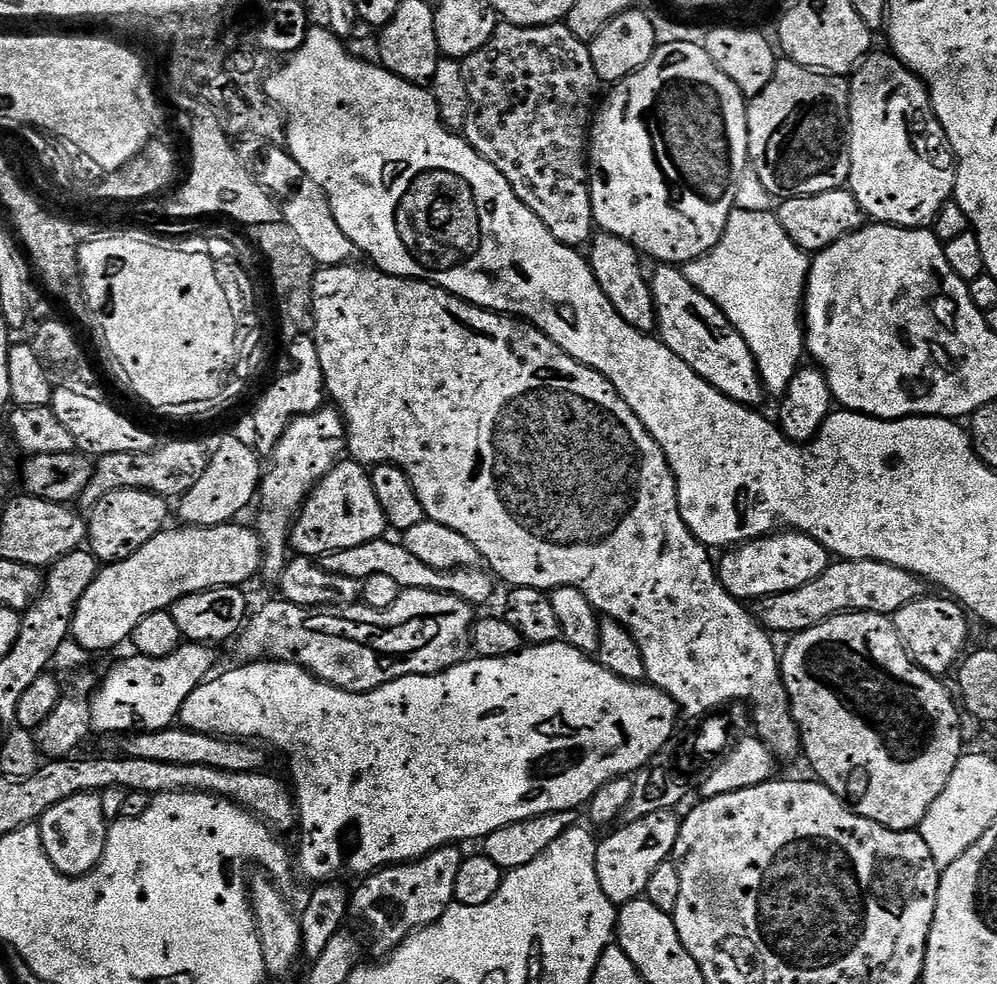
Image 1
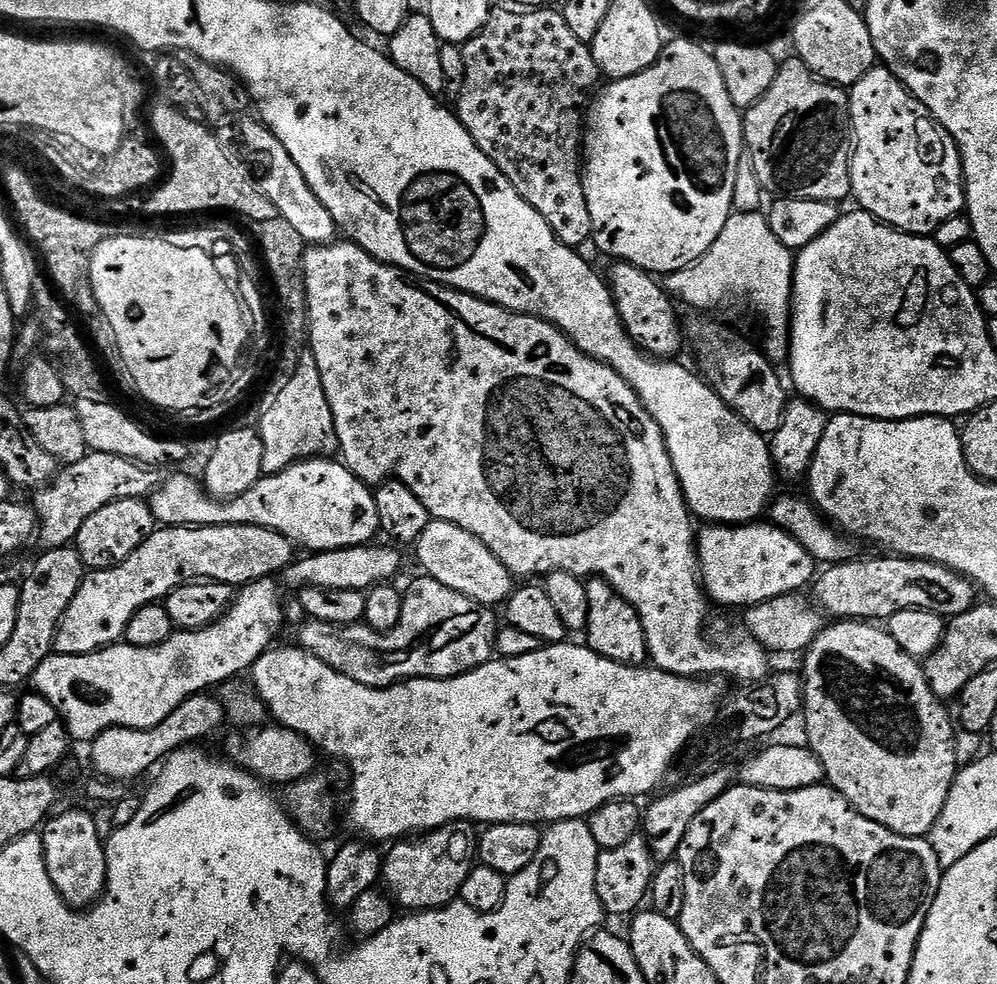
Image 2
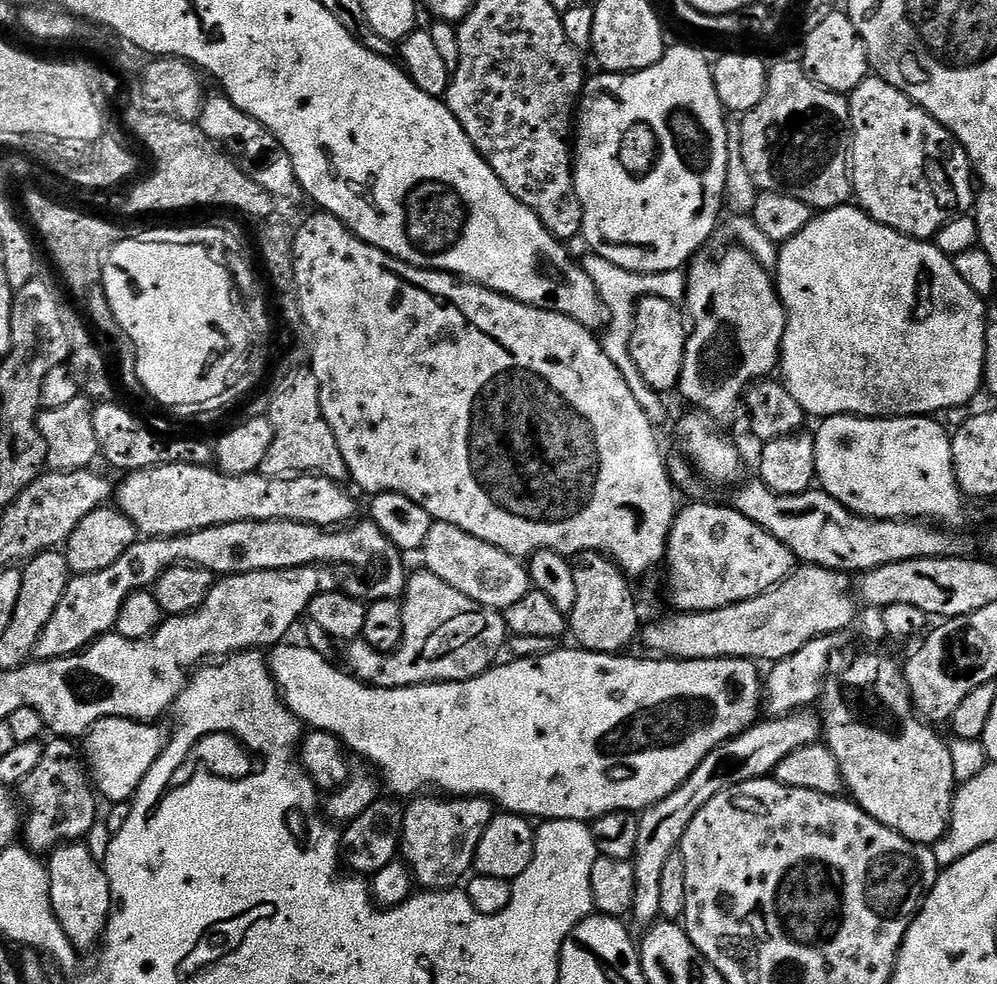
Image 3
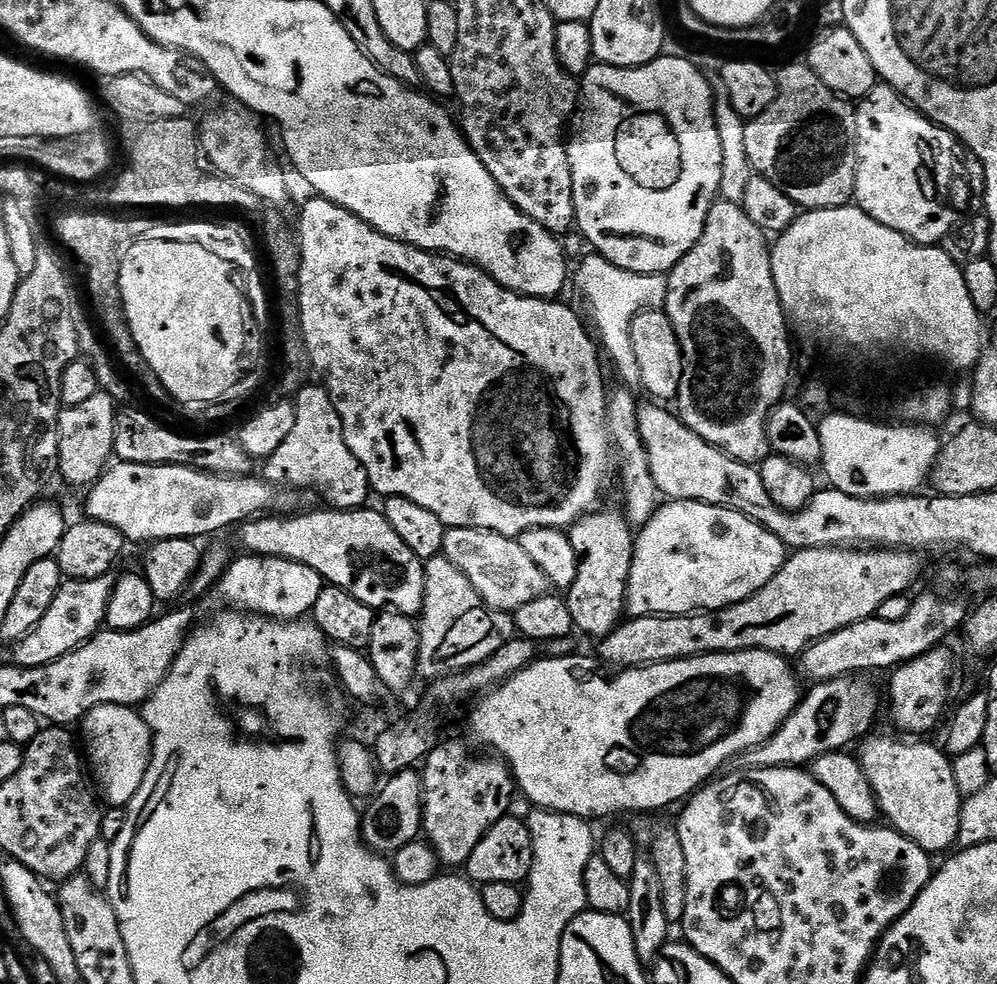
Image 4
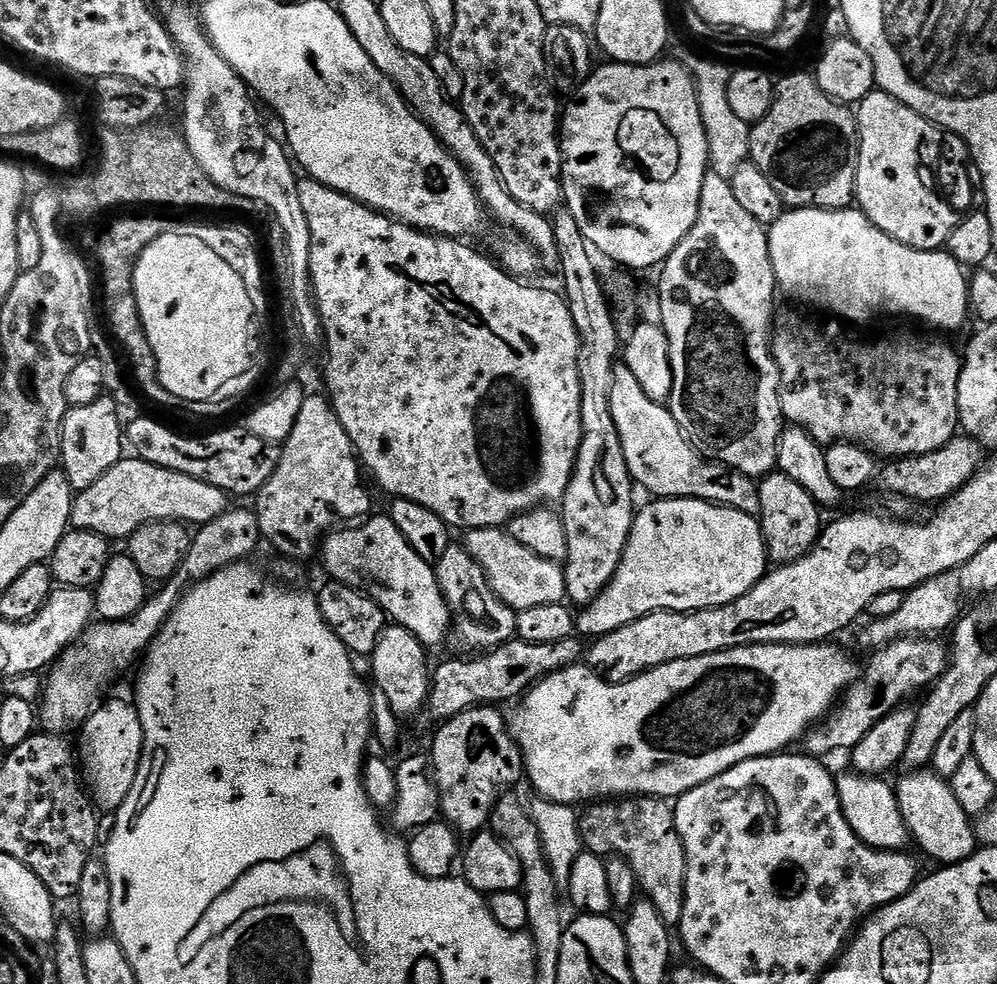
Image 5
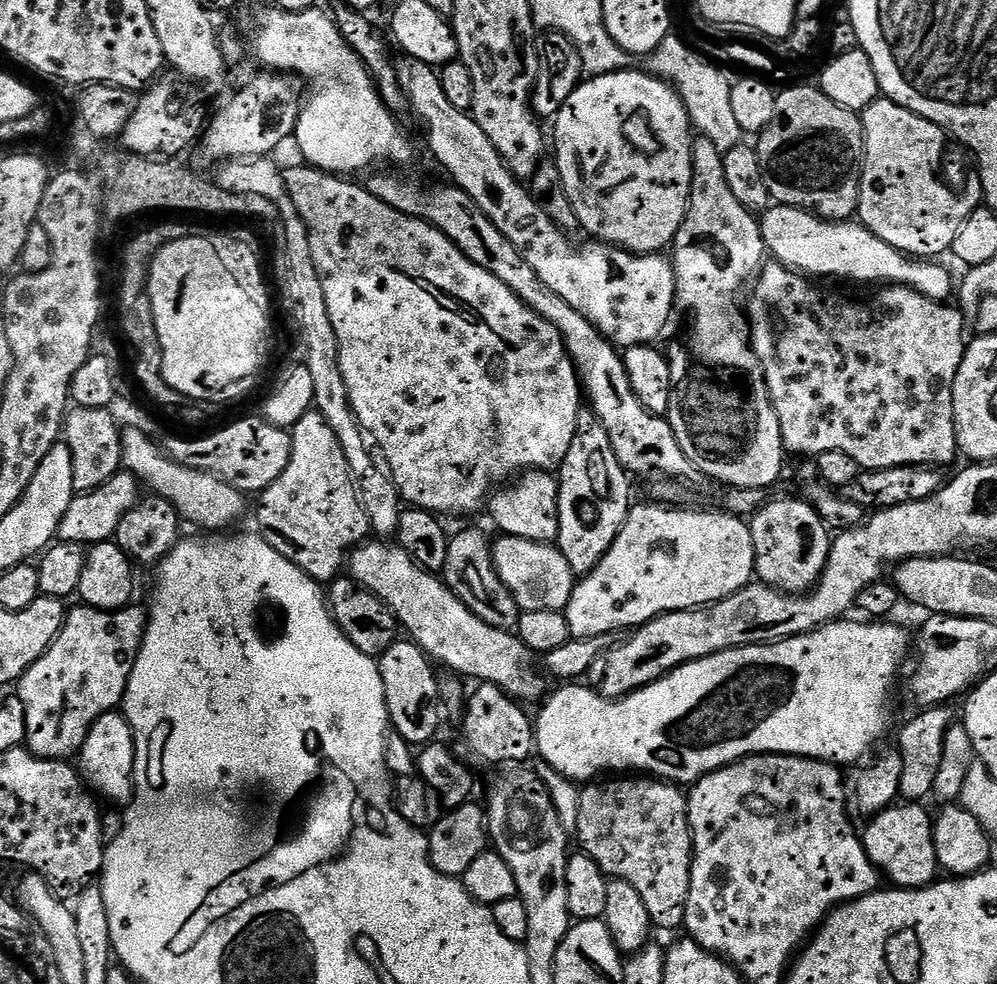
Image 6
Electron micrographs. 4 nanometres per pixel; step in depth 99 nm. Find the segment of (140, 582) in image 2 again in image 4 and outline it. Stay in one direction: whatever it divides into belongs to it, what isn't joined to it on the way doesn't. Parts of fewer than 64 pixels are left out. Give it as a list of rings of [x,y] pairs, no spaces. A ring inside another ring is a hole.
[[[365,506],[355,510],[323,510],[324,512],[308,512],[305,516],[292,516],[282,520],[278,514],[268,514],[263,518],[253,518],[239,525],[240,544],[245,553],[254,556],[273,556],[286,558],[294,562],[302,562],[302,566],[310,566],[310,570],[318,570],[318,574],[331,587],[346,590],[358,602],[370,606],[373,610],[388,609],[401,612],[403,616],[419,617],[424,608],[424,570],[422,562],[394,534],[394,526],[386,522],[383,511]],[[112,574],[89,580],[65,579],[54,602],[50,602],[50,610],[46,610],[46,618],[38,622],[33,632],[11,645],[11,663],[17,668],[37,668],[62,658],[67,652],[76,651],[81,644],[92,639],[105,623],[104,615],[108,609],[108,599],[115,584],[116,576]]]

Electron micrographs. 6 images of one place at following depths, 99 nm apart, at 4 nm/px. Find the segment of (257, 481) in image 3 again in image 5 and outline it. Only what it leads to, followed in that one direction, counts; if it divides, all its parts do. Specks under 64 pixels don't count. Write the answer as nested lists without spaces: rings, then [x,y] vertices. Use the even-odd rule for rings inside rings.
[[[122,458],[94,486],[75,493],[72,501],[72,528],[81,528],[94,534],[102,534],[110,542],[127,541],[129,536],[147,524],[163,524],[165,522],[179,522],[185,526],[199,526],[218,518],[218,514],[227,512],[230,507],[230,497],[218,486],[210,486],[198,478],[190,478],[186,474],[178,474],[169,468],[154,466],[145,460]]]

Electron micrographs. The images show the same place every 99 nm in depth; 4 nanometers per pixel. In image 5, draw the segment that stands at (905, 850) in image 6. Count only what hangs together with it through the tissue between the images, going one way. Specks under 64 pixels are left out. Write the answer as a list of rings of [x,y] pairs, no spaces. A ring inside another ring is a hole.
[[[848,770],[845,776],[836,776],[836,793],[842,806],[842,814],[846,822],[850,822],[850,830],[858,834],[863,844],[869,844],[871,848],[881,852],[899,852],[909,847],[908,827],[902,818],[893,785],[888,785],[884,780],[887,779]]]

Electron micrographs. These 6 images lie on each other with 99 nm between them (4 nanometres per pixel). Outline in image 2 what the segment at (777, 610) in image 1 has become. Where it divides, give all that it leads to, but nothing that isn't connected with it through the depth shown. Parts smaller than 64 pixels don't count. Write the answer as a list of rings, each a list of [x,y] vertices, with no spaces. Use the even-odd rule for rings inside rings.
[[[884,554],[881,560],[843,560],[840,564],[825,567],[815,581],[814,600],[825,613],[841,620],[862,620],[865,622],[887,622],[898,610],[930,610],[939,616],[951,618],[970,610],[977,603],[978,589],[962,574],[929,560],[909,560],[895,554]]]

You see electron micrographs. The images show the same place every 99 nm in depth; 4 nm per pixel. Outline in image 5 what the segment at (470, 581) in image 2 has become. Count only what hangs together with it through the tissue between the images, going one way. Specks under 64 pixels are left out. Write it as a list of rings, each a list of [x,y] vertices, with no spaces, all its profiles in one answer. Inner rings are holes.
[[[473,528],[465,536],[462,547],[482,566],[488,585],[506,607],[521,612],[530,610],[530,606],[550,606],[565,599],[564,569],[557,561],[526,550],[504,528]]]

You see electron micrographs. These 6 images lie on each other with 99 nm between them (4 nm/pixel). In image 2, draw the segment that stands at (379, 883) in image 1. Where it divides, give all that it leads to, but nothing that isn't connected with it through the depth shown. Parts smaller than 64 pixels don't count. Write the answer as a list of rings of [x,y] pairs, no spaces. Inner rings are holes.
[[[457,822],[415,838],[401,838],[389,848],[392,849],[386,852],[382,869],[383,887],[409,913],[429,912],[459,897],[462,882],[472,873],[478,856],[478,832],[471,823]]]

